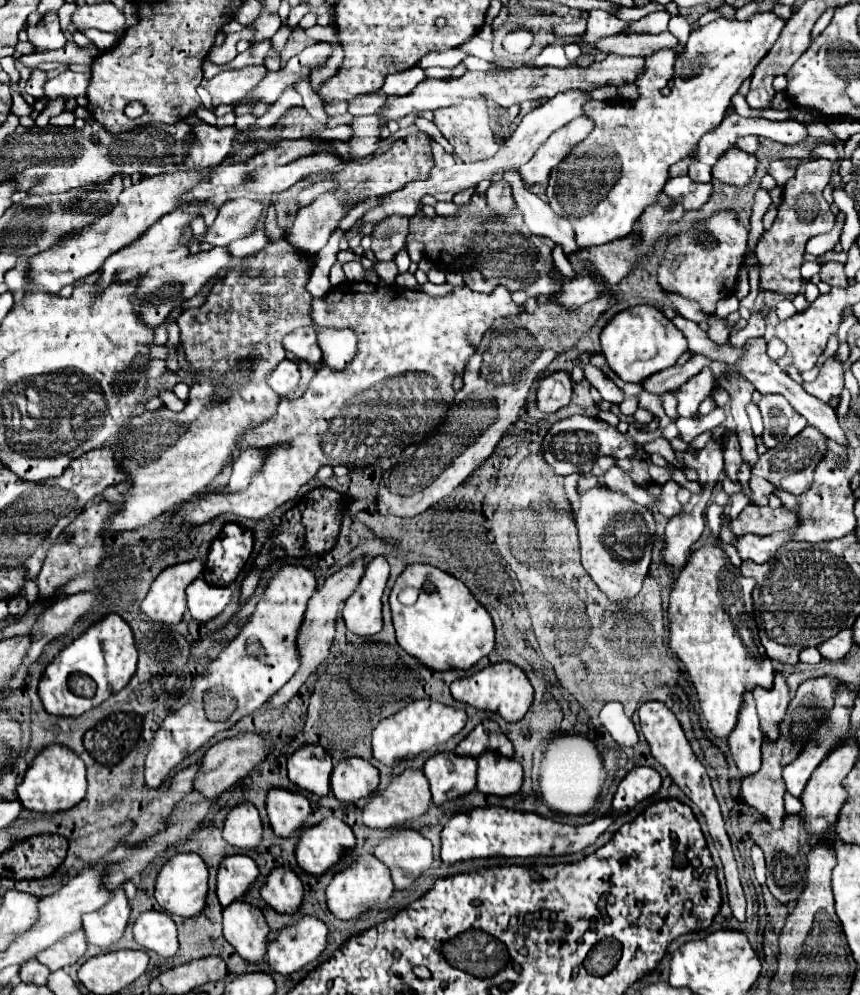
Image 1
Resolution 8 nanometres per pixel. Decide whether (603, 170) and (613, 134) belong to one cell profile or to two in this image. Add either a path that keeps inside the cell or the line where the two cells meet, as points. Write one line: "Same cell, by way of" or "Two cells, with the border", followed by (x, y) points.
Same cell, by way of (609, 152)

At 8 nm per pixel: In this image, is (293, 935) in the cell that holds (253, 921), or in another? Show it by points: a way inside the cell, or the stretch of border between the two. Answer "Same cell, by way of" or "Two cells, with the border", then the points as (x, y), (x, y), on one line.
Two cells, with the border (266, 962), (266, 952), (271, 942)

